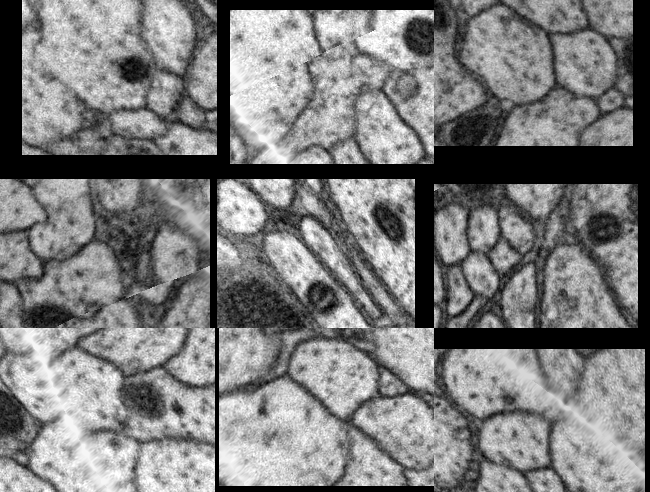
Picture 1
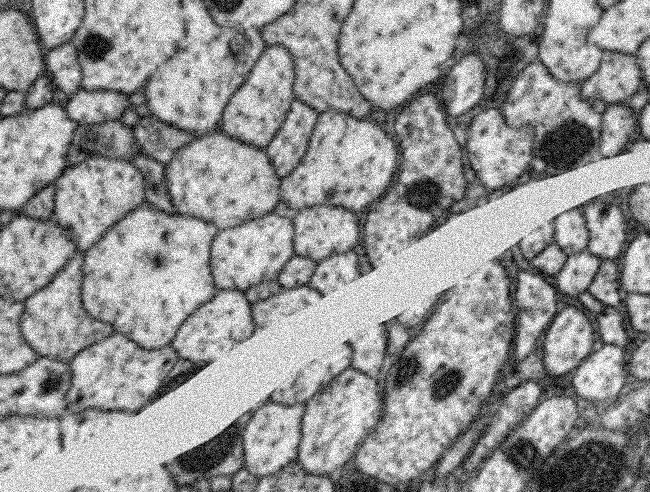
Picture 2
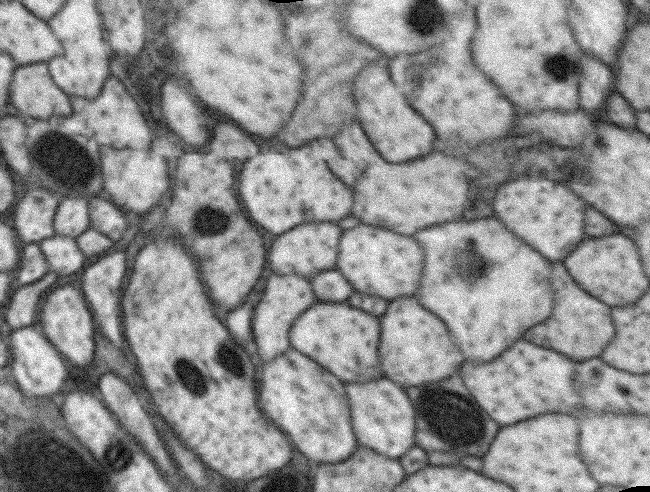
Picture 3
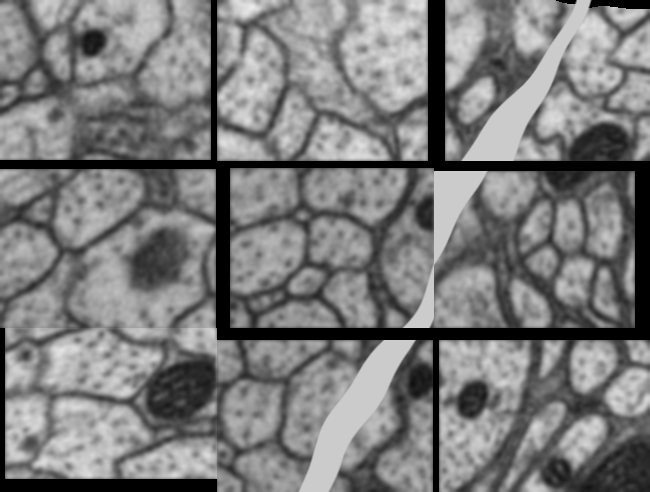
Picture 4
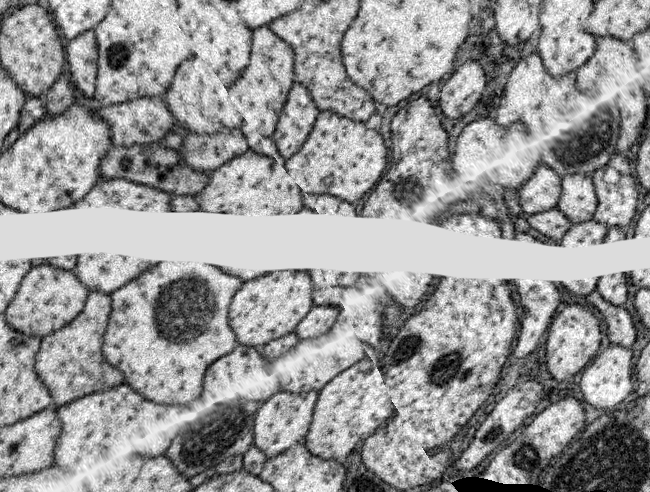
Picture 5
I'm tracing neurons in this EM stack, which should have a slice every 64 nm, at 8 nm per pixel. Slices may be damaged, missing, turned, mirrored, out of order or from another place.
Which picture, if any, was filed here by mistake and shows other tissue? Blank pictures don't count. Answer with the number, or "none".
none

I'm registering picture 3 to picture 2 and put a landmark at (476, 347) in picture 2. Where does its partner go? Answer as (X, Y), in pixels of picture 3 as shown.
(160, 332)

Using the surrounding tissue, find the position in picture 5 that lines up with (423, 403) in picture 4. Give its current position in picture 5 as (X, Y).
(400, 369)

